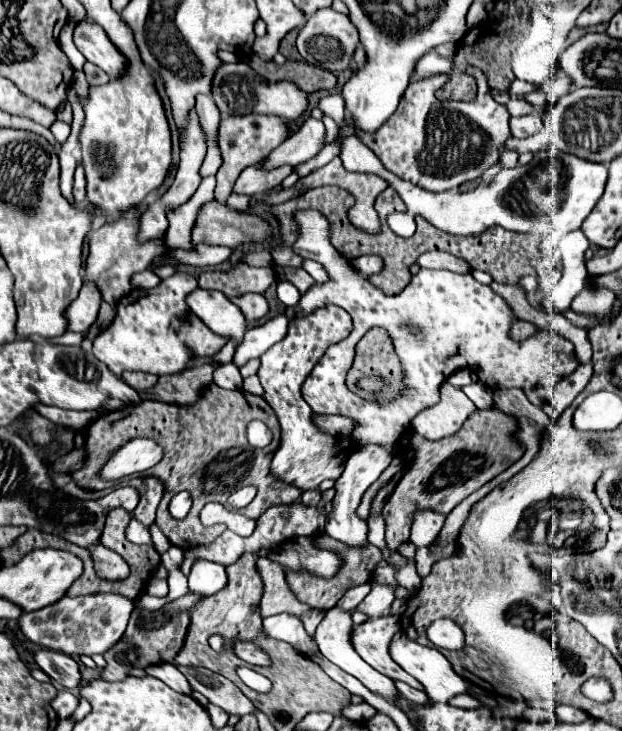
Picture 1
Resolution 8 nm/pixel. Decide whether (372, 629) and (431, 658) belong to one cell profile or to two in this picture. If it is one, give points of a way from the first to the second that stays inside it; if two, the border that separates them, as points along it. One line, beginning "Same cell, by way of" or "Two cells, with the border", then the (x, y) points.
Two cells, with the border (401, 631), (393, 637), (389, 649), (390, 654), (394, 656), (395, 661), (407, 674), (410, 674), (423, 684), (423, 690)

